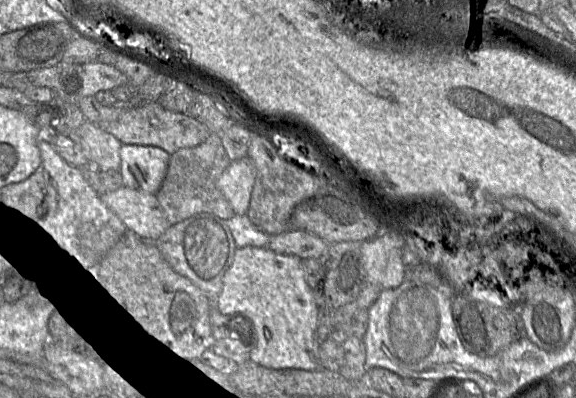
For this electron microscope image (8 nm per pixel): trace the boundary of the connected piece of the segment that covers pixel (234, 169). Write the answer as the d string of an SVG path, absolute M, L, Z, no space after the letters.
M248 156L232 161L219 177L217 187L235 215L247 213L255 179L256 167Z

